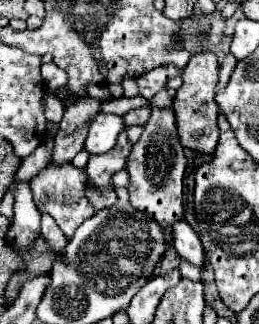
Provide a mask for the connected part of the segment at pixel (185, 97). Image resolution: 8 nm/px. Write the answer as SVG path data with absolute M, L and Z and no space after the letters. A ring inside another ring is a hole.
M201 52L191 56L183 70L183 86L177 90L173 100L173 110L177 116L177 130L183 148L191 148L203 154L213 154L219 138L217 116L219 108L215 104L215 86L217 86L217 56L213 52Z

